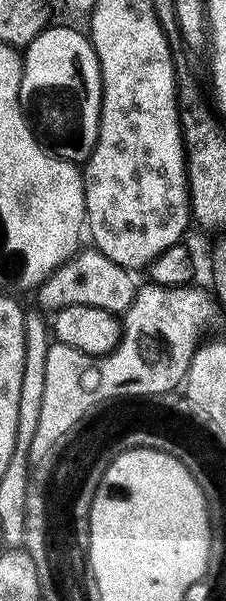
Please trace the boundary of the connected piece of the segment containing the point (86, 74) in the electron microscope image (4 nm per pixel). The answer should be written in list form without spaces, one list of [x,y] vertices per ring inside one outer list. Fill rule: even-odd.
[[[46,27],[27,44],[22,55],[19,101],[39,140],[69,163],[85,164],[98,140],[102,108],[100,65],[85,30]]]

